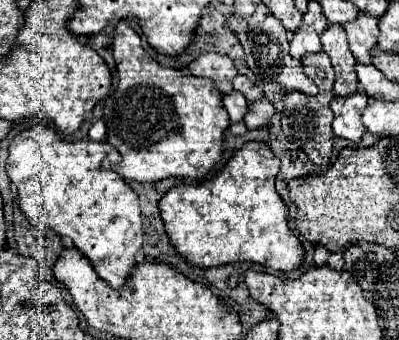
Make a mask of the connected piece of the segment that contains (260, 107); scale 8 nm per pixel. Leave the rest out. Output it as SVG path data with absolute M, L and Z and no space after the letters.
M262 98L258 102L252 102L246 116L244 116L244 124L248 130L256 130L256 128L262 128L266 124L270 124L274 116L274 106L270 100Z

